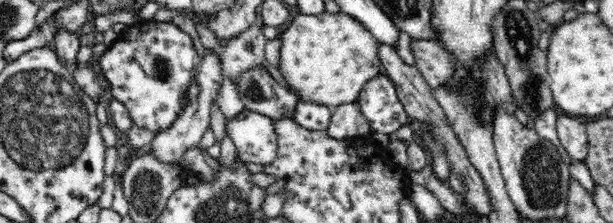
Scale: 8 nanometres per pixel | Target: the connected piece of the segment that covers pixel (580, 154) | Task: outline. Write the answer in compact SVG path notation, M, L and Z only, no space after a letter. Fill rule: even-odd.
M559 112L556 124L560 144L566 148L573 160L584 162L589 148L585 121Z

